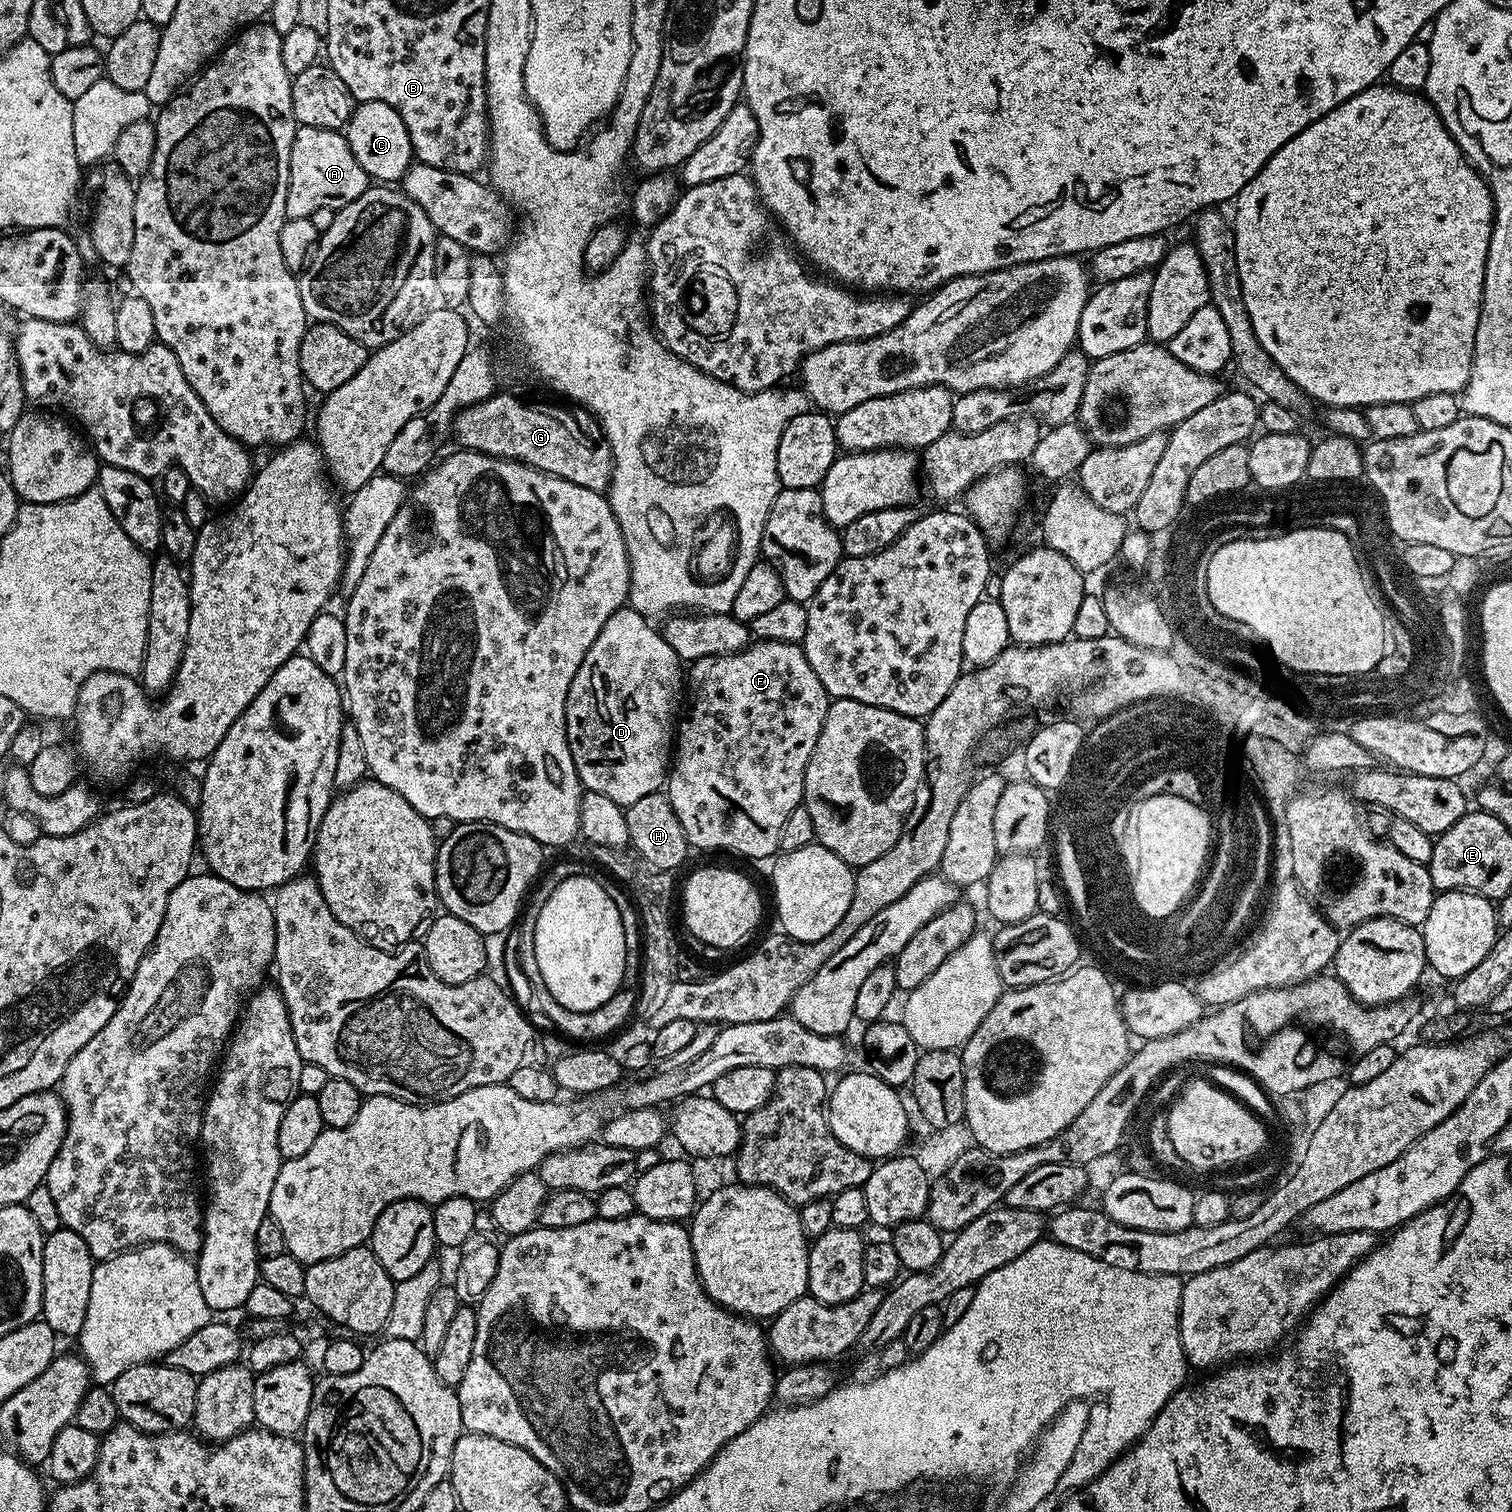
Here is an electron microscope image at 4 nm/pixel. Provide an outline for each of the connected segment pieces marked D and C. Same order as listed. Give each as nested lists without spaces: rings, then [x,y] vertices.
[[[630,606],[619,608],[610,618],[606,618],[606,626],[598,630],[598,638],[594,638],[594,646],[582,658],[582,666],[578,666],[578,674],[574,674],[574,682],[570,682],[570,690],[566,698],[566,734],[568,735],[568,745],[570,754],[574,758],[576,773],[580,776],[580,783],[587,791],[606,794],[614,802],[622,806],[627,806],[638,802],[638,798],[646,798],[646,794],[654,794],[665,787],[666,777],[670,771],[670,757],[674,752],[674,729],[678,724],[678,712],[676,707],[682,704],[682,685],[686,676],[682,671],[682,662],[674,650],[664,640],[659,631],[656,632],[648,625],[649,617],[643,612],[635,612]]]
[[[365,100],[357,103],[347,122],[346,135],[354,158],[358,158],[358,166],[366,170],[369,178],[376,182],[403,181],[405,172],[414,162],[414,157],[406,122],[402,122],[398,110],[386,106],[386,102],[381,100]]]

